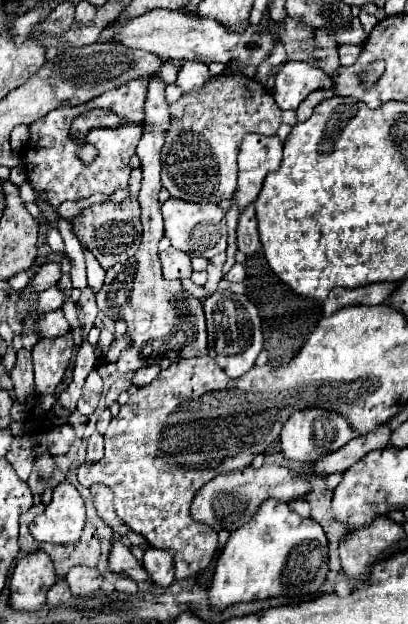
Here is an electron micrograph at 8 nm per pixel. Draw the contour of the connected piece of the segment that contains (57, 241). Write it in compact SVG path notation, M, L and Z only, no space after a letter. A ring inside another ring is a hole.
M41 224L45 228L45 236L47 236L47 242L49 242L49 248L51 252L61 252L65 254L65 244L63 244L63 238L59 234L57 228L51 228L49 224Z

